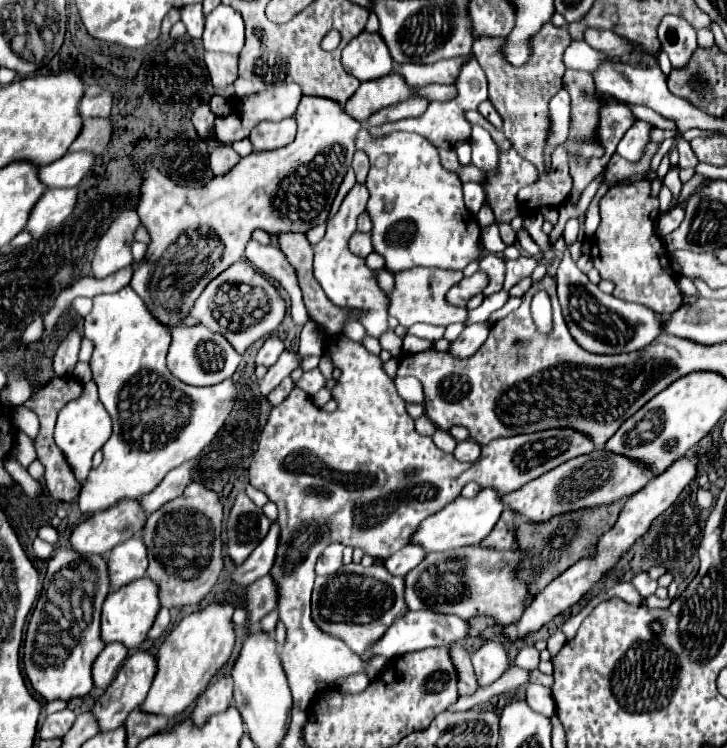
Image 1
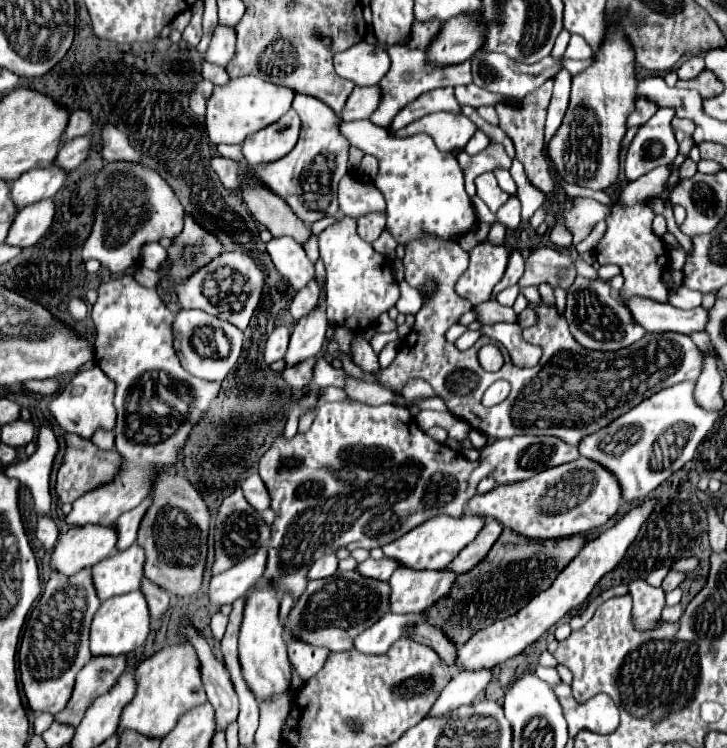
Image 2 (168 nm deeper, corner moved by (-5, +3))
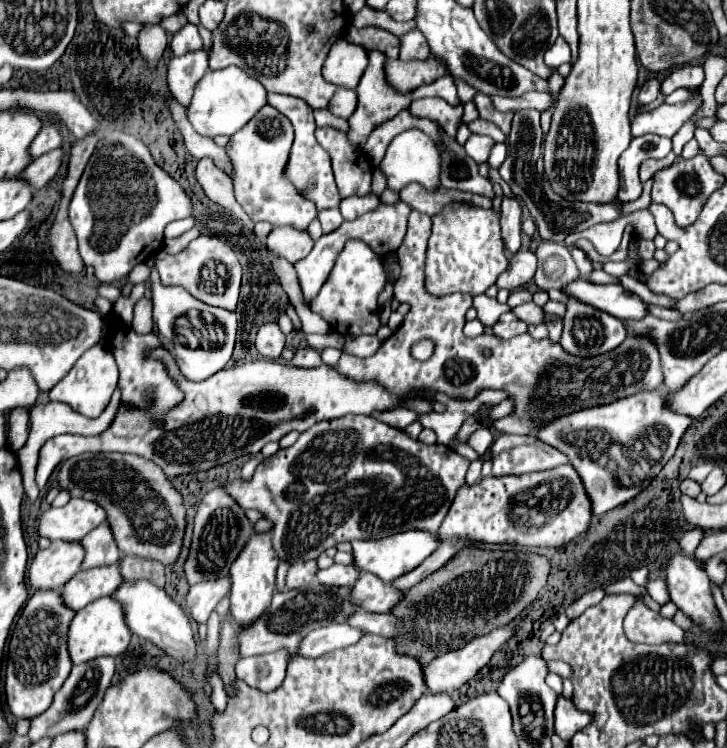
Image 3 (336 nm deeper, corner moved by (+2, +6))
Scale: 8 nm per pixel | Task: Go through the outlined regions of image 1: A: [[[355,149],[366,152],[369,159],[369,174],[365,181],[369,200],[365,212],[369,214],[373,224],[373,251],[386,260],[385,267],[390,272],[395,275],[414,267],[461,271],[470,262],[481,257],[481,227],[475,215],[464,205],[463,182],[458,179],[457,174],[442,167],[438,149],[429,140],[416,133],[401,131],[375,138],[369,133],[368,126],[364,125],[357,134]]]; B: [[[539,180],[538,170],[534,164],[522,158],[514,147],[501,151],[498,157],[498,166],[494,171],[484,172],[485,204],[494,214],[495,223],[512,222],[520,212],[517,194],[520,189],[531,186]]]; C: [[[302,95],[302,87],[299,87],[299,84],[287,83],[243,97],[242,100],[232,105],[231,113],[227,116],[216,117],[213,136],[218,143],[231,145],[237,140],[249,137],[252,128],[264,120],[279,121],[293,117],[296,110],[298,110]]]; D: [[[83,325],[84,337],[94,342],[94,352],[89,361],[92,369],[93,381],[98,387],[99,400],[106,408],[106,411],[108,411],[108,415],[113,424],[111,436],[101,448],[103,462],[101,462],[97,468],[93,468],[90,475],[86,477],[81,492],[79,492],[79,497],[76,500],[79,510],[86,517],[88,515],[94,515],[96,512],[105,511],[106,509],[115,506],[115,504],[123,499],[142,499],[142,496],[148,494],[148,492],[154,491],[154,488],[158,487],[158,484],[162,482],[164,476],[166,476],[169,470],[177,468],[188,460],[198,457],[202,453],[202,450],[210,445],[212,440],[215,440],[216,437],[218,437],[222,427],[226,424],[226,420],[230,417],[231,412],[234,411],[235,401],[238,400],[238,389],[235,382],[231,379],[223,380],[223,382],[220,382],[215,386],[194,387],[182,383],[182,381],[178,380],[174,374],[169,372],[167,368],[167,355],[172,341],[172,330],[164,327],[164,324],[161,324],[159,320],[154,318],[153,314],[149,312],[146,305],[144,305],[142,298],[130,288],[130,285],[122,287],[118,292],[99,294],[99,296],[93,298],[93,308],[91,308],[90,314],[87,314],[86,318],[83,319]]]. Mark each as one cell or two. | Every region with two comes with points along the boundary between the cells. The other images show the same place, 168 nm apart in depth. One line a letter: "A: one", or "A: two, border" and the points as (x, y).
A: one
B: one
C: one
D: one

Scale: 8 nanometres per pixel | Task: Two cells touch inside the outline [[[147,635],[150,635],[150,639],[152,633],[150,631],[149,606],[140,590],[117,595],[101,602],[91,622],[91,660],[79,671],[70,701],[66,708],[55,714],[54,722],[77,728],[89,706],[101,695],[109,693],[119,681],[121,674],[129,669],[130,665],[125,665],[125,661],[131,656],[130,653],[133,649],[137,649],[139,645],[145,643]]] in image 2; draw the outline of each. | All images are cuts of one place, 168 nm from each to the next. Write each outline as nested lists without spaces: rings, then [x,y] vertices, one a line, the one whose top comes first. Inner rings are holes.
[[[140,590],[131,591],[131,593],[125,593],[123,595],[117,595],[106,599],[101,602],[99,609],[95,612],[95,615],[91,622],[90,628],[90,651],[92,656],[119,656],[126,655],[131,656],[130,653],[133,649],[137,649],[139,645],[145,643],[145,639],[149,639],[152,635],[150,631],[150,615],[149,606],[147,605],[146,598],[143,597],[143,593]]]
[[[126,655],[92,656],[79,671],[70,701],[66,708],[55,714],[54,722],[77,728],[89,706],[101,695],[109,693],[121,674],[129,669],[130,665],[125,665],[127,660]]]

